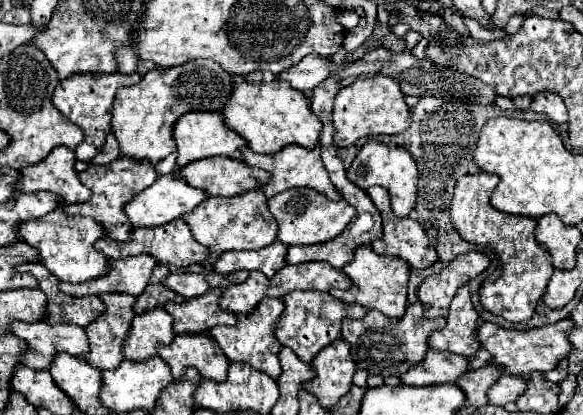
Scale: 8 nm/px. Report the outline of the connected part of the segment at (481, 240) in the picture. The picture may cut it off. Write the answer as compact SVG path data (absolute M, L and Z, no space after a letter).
M485 172L463 176L455 184L455 194L451 202L451 224L461 234L463 240L491 246L499 254L503 274L499 274L497 278L487 278L481 284L479 300L487 312L503 316L507 322L517 324L517 322L527 322L533 316L537 302L545 294L547 282L553 274L553 266L549 262L547 252L535 242L533 232L537 222L533 218L503 214L489 204L489 198L497 182L499 176Z

